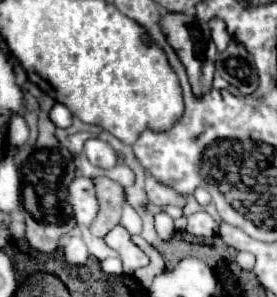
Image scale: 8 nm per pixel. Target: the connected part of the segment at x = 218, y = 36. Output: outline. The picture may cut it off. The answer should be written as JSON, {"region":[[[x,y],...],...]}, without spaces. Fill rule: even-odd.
{"region":[[[213,18],[213,20],[209,20],[209,28],[211,28],[211,38],[213,38],[217,50],[223,52],[223,50],[227,48],[227,44],[231,42],[231,36],[229,36],[229,32],[227,32],[225,22],[219,20],[219,18]]]}

